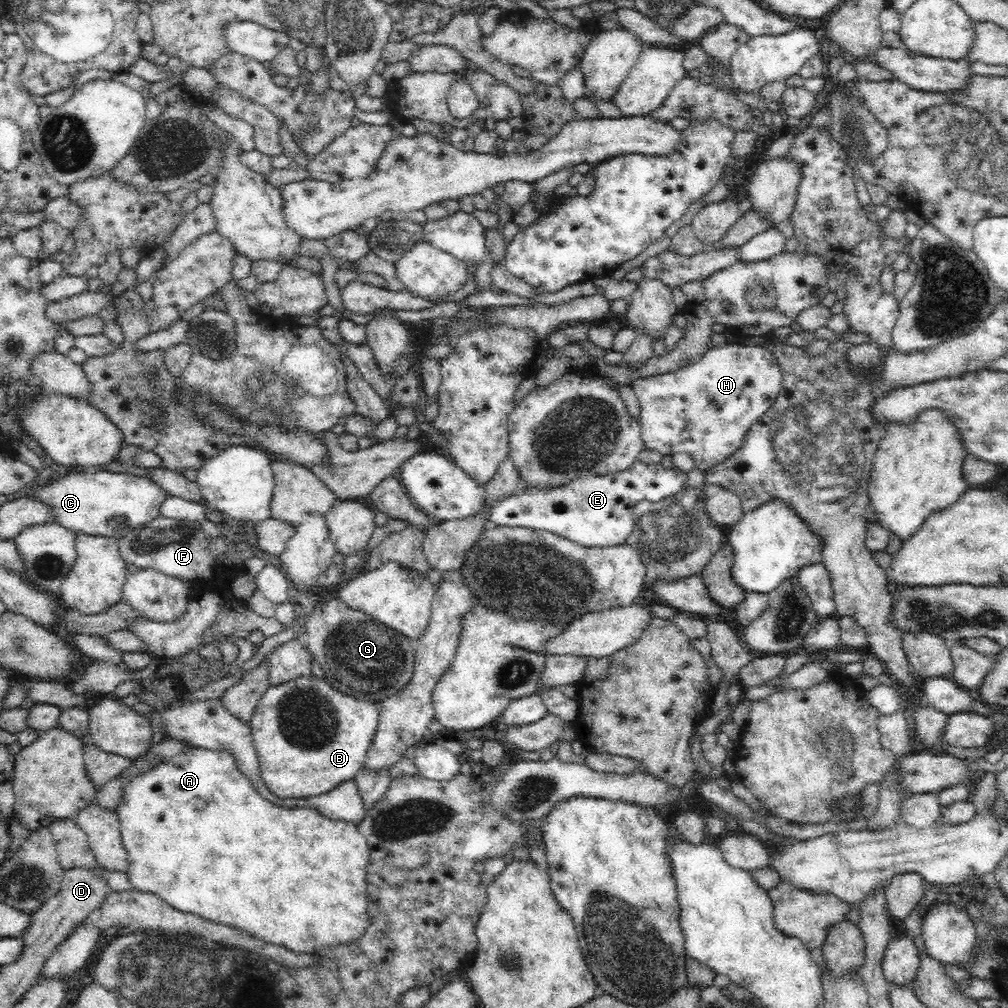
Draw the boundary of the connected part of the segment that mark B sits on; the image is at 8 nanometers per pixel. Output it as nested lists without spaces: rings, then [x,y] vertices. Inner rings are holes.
[[[302,676],[278,686],[270,685],[257,702],[248,723],[264,784],[269,791],[272,790],[272,794],[294,804],[303,802],[307,797],[326,794],[338,784],[353,780],[358,770],[363,768],[378,722],[378,704],[344,696],[332,690],[330,683],[324,679]]]

